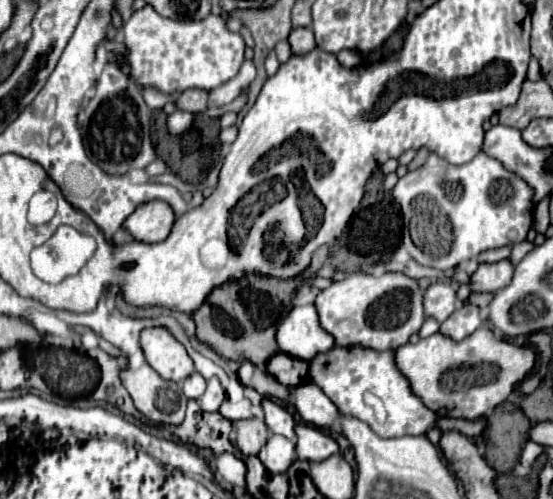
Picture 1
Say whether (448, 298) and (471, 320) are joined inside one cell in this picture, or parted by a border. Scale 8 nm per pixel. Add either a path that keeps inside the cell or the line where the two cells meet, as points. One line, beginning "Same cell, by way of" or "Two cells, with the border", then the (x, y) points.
Two cells, with the border (441, 324), (444, 321), (446, 321), (446, 319), (448, 319), (450, 315), (454, 314), (454, 311), (460, 306), (461, 303)

